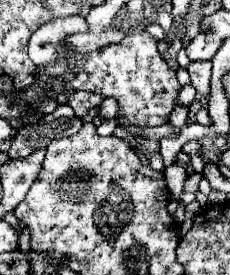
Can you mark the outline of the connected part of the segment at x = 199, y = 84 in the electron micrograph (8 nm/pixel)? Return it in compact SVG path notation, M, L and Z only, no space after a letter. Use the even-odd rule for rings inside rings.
M196 60L196 62L188 64L188 74L190 74L192 86L198 92L202 92L204 96L208 96L208 92L210 92L210 70L212 70L212 64L208 60Z

